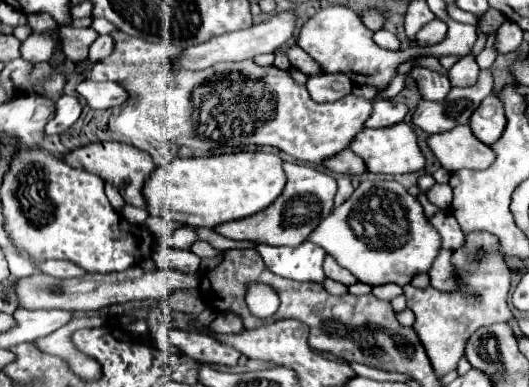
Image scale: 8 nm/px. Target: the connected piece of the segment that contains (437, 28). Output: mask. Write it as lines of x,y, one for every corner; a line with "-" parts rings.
433,20
427,26
423,26
417,36
415,36
415,44
417,46
435,46
439,42
443,42
447,36
447,24
443,20

